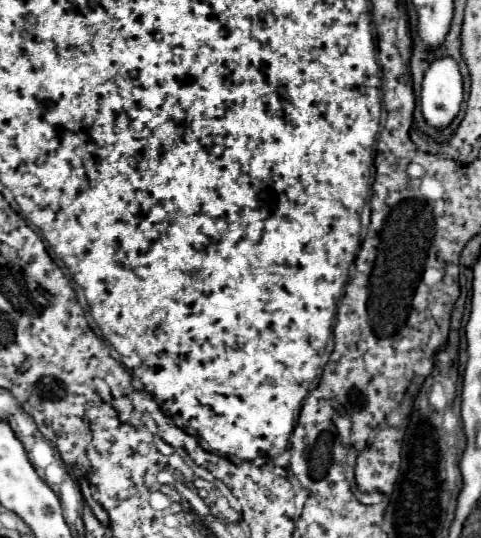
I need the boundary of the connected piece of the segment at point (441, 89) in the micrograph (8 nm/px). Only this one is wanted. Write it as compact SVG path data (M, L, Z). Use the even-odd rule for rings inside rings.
M437 58L423 78L421 112L435 130L447 128L459 114L463 102L463 82L453 58Z

